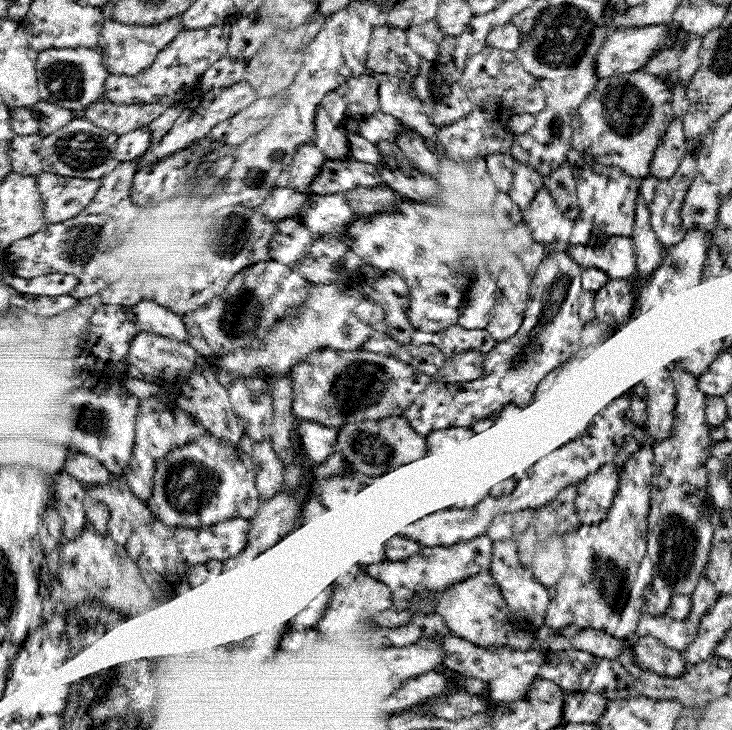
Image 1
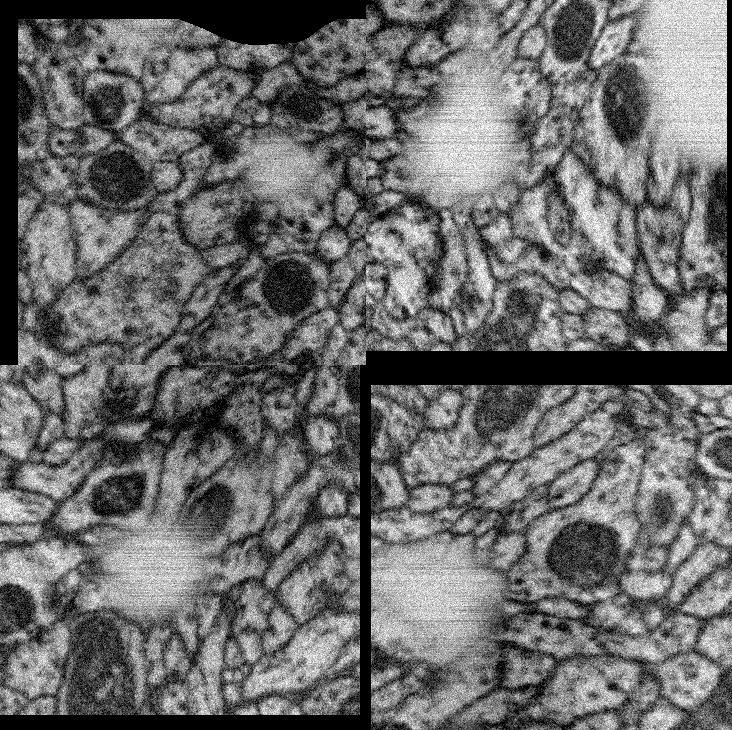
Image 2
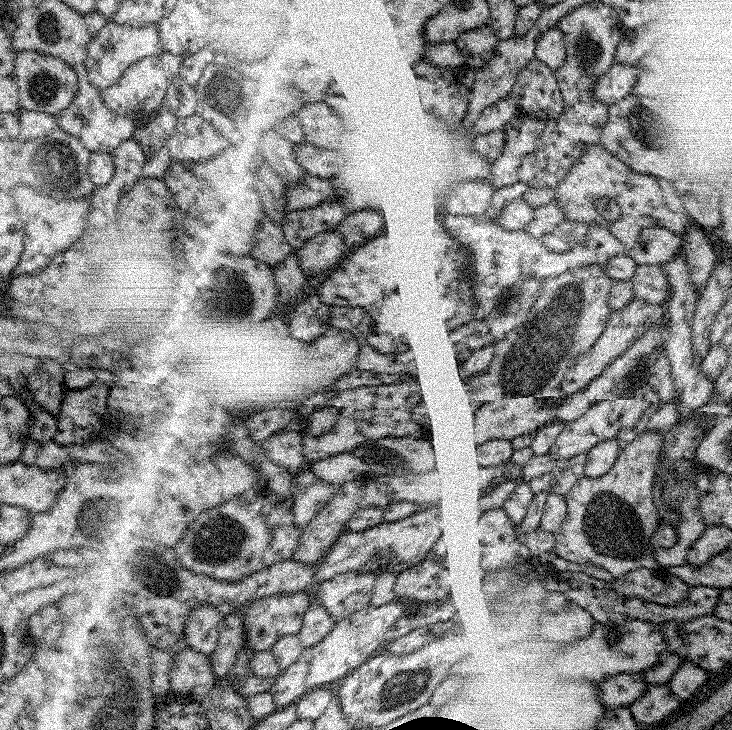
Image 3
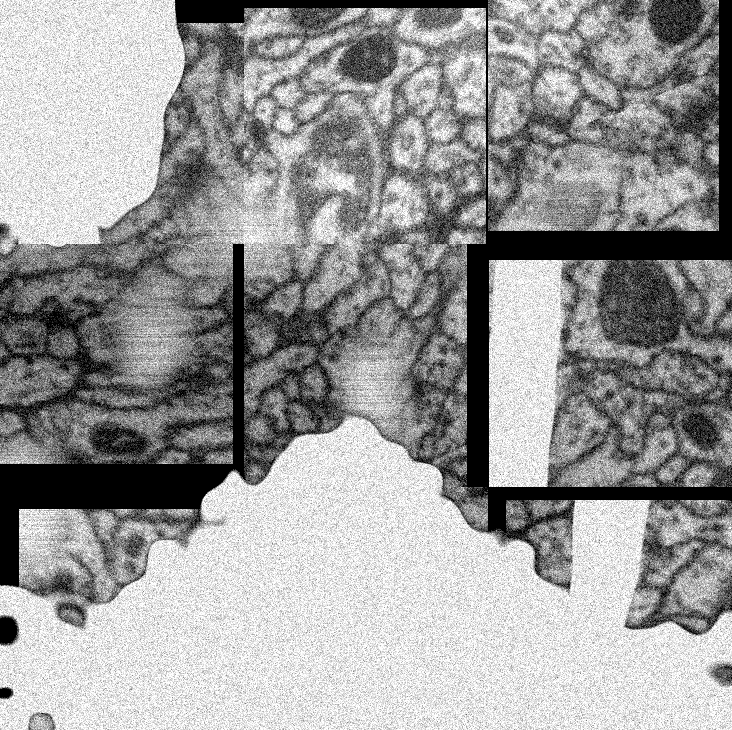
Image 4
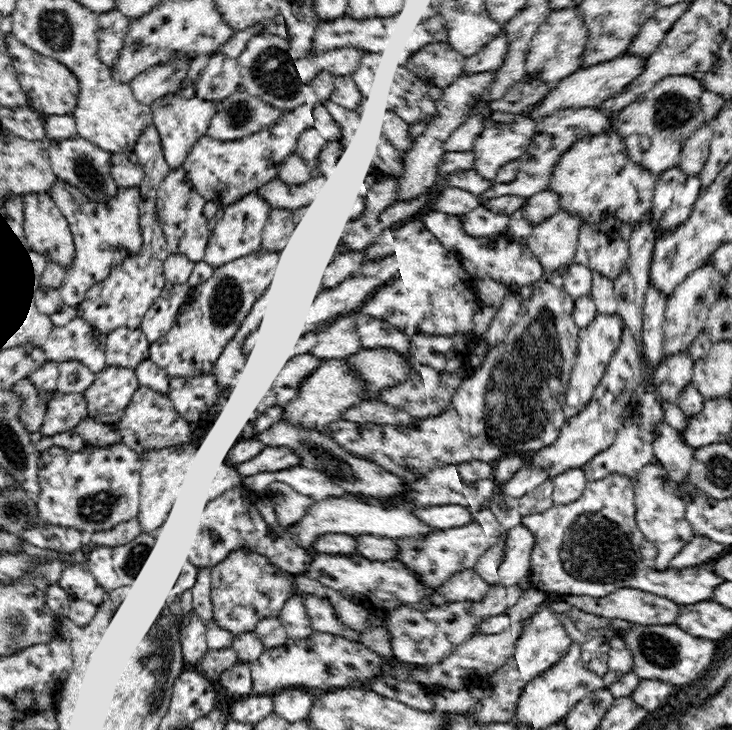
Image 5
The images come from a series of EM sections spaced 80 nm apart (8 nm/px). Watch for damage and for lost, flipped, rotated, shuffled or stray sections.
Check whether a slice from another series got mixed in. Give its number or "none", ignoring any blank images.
none

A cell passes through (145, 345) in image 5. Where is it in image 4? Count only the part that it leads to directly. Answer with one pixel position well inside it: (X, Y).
(554, 48)

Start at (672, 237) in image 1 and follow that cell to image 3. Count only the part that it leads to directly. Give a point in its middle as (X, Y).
(698, 195)

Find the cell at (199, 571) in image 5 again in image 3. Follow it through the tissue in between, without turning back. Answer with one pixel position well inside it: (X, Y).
(202, 625)

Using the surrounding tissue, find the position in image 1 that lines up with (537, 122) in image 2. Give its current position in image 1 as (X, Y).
(525, 116)

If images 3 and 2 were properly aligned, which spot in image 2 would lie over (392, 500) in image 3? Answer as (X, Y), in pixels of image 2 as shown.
(350, 492)

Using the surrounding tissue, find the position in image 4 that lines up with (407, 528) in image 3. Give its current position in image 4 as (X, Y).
(84, 277)

